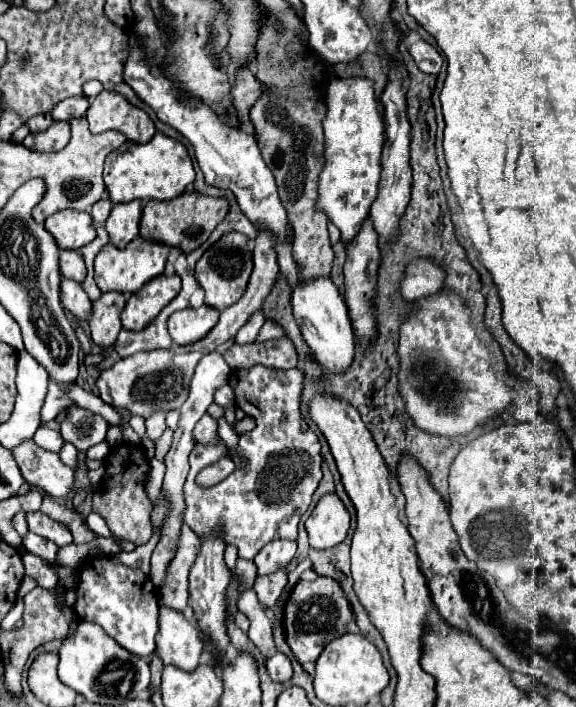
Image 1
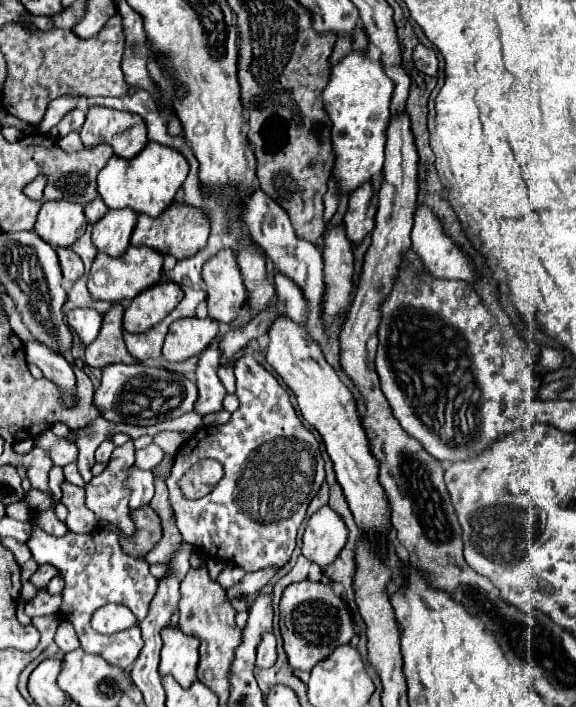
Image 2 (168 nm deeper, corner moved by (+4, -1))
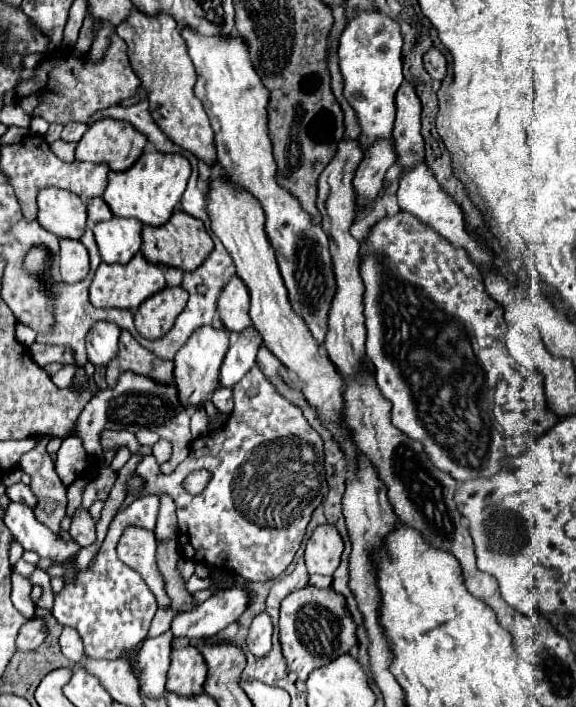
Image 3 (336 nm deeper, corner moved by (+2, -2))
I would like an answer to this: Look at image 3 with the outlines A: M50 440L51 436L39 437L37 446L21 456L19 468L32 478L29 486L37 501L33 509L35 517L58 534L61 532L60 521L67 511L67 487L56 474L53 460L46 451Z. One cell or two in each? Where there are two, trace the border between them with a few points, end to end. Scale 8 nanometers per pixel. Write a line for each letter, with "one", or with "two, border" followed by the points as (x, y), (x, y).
A: one

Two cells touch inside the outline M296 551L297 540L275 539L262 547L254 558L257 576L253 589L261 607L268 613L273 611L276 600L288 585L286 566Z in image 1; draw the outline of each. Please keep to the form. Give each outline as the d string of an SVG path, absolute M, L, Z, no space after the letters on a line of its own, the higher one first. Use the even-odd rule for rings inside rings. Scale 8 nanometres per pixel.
M275 539L262 547L254 563L257 566L257 575L267 575L286 567L297 551L297 540Z
M280 567L279 570L267 575L257 575L253 583L253 589L258 597L261 607L266 612L273 611L276 600L284 593L288 585L287 568Z

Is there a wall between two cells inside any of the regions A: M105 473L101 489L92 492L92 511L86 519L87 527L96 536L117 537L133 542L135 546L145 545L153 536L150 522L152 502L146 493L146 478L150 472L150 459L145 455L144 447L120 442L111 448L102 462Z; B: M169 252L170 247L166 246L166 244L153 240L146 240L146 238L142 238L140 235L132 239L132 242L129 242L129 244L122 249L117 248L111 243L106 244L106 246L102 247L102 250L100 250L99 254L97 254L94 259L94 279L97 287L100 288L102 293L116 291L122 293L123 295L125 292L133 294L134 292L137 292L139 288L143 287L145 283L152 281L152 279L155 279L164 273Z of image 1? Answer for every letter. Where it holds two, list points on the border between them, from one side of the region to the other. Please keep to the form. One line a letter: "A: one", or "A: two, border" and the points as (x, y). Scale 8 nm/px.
A: two, border (93, 512), (95, 511), (105, 521), (113, 536)
B: one

